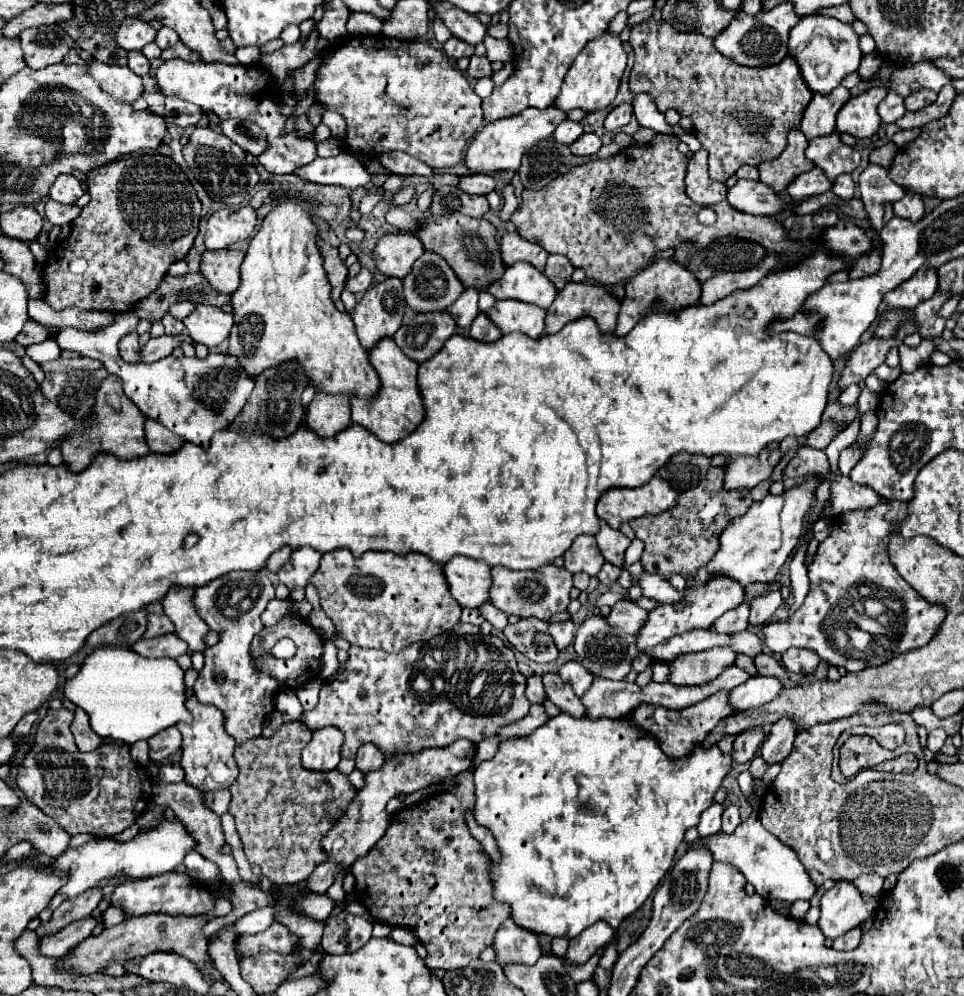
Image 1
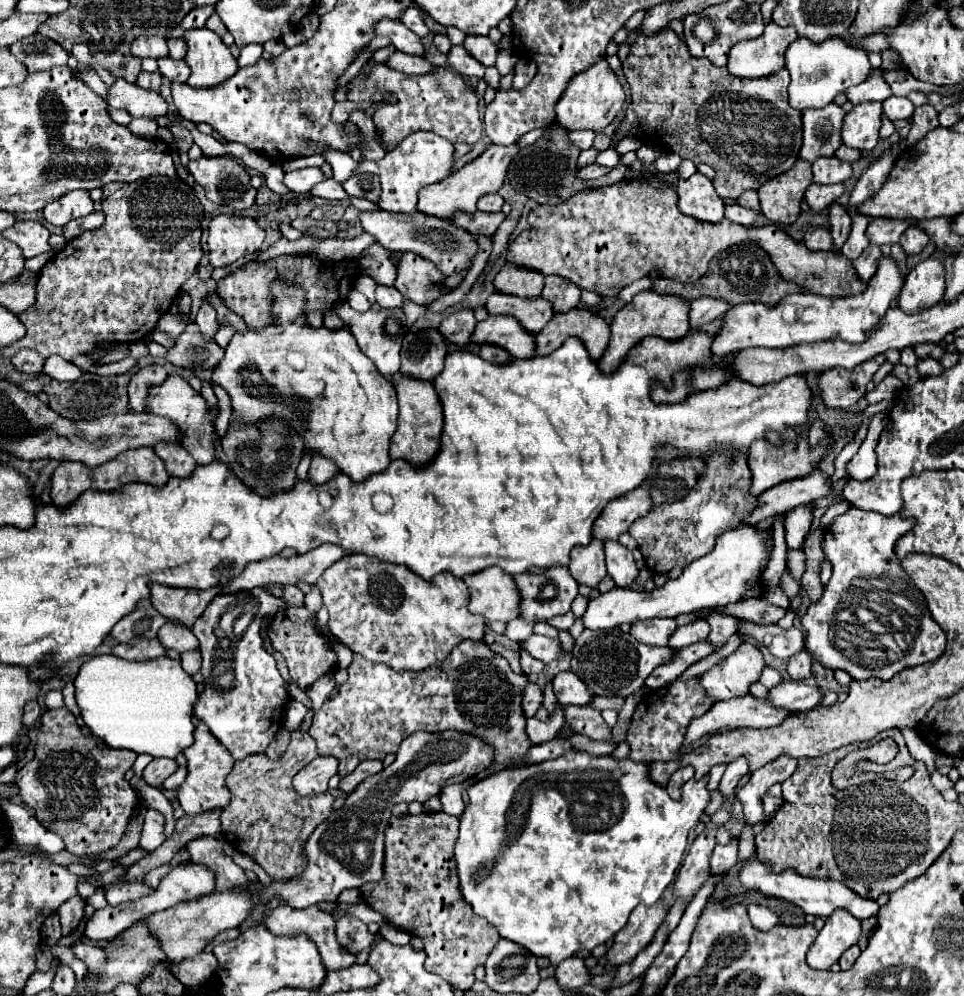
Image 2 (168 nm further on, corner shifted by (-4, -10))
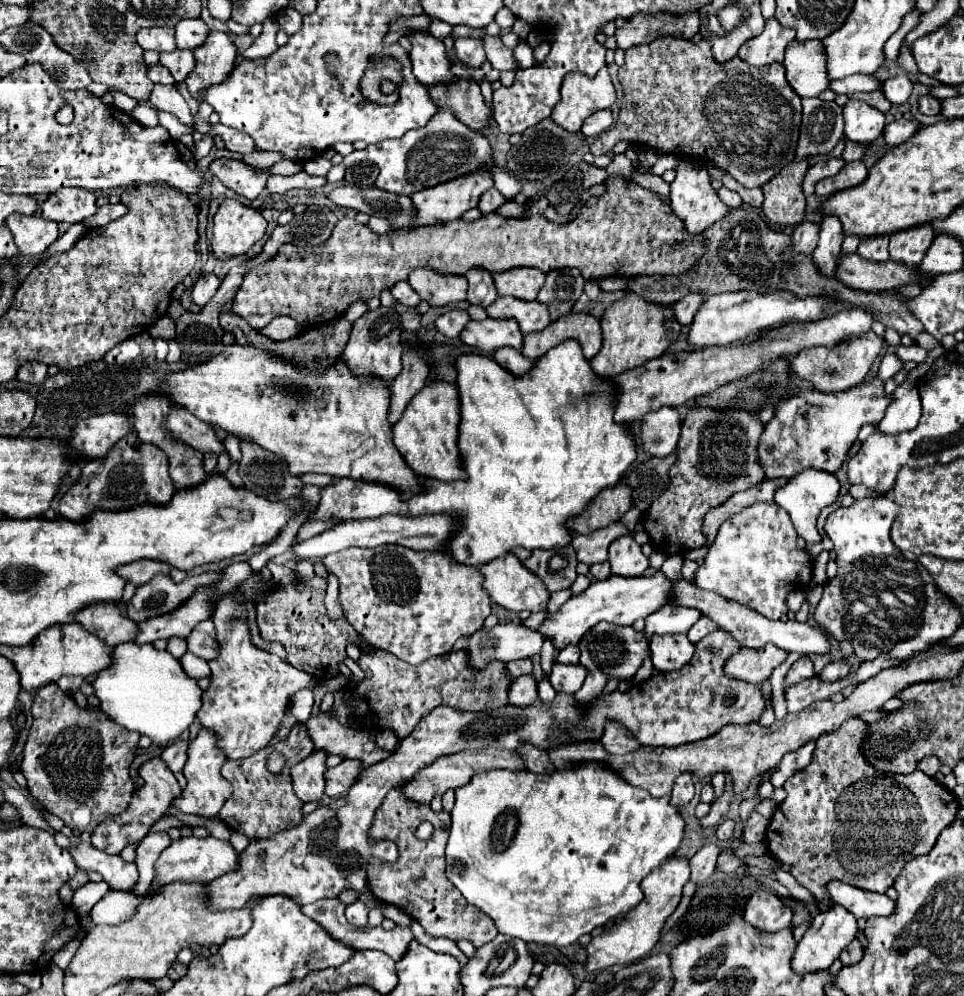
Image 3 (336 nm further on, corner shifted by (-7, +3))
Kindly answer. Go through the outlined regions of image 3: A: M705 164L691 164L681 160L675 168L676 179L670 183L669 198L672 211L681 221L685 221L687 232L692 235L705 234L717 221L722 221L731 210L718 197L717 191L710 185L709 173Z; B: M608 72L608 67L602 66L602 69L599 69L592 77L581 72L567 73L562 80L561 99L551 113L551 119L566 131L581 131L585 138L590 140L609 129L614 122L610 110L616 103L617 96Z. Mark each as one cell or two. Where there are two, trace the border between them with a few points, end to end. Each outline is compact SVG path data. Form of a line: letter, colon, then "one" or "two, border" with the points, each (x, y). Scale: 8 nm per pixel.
A: one
B: two, border (610, 109), (600, 109), (592, 113), (582, 123), (581, 130)

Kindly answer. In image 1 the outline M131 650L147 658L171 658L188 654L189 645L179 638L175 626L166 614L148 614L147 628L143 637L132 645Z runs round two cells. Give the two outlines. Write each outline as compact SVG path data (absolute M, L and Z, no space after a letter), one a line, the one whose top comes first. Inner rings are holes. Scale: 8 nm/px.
M148 614L147 616L147 628L143 633L145 638L154 638L159 635L171 633L175 631L175 626L169 620L166 614Z
M173 631L154 638L139 638L132 645L131 650L147 658L171 658L176 660L179 656L188 654L189 645L177 636L176 631Z

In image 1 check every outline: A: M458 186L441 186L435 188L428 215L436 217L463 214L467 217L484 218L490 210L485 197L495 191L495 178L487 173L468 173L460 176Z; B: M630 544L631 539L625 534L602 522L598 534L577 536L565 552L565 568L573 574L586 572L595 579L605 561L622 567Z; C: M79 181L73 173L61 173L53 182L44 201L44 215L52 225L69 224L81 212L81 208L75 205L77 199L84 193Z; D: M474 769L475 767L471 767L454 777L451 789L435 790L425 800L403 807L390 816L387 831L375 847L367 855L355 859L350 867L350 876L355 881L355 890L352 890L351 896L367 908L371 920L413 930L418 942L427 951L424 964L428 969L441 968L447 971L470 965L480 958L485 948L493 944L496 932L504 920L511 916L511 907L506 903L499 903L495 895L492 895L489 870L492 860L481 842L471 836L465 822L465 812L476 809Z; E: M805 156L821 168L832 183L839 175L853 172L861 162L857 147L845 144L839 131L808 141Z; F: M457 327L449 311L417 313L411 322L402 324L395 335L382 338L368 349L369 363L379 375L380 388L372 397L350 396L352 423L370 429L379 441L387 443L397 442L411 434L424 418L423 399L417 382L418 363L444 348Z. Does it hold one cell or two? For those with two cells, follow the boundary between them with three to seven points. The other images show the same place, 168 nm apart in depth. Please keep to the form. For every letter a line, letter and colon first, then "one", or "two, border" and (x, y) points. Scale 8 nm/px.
A: two, border (458, 186), (468, 194), (484, 196)
B: two, border (595, 535), (596, 546), (606, 560)
C: two, border (48, 197), (50, 196), (59, 202), (74, 204)
D: one
E: one
F: two, border (392, 336), (396, 345), (417, 363)

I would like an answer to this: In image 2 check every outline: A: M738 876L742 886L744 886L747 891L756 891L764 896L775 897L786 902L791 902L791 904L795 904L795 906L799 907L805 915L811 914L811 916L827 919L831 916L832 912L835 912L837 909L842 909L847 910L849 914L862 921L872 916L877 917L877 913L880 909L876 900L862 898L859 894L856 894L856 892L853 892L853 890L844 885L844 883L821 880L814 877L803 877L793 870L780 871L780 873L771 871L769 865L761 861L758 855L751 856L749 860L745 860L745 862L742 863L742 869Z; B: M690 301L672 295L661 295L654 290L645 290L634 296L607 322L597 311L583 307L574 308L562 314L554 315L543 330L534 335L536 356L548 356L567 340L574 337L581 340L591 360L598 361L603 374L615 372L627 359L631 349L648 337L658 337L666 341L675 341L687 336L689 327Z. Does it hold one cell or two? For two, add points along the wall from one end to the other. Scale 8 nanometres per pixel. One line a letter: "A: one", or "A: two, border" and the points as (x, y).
A: one
B: two, border (610, 323), (608, 343), (599, 361)

